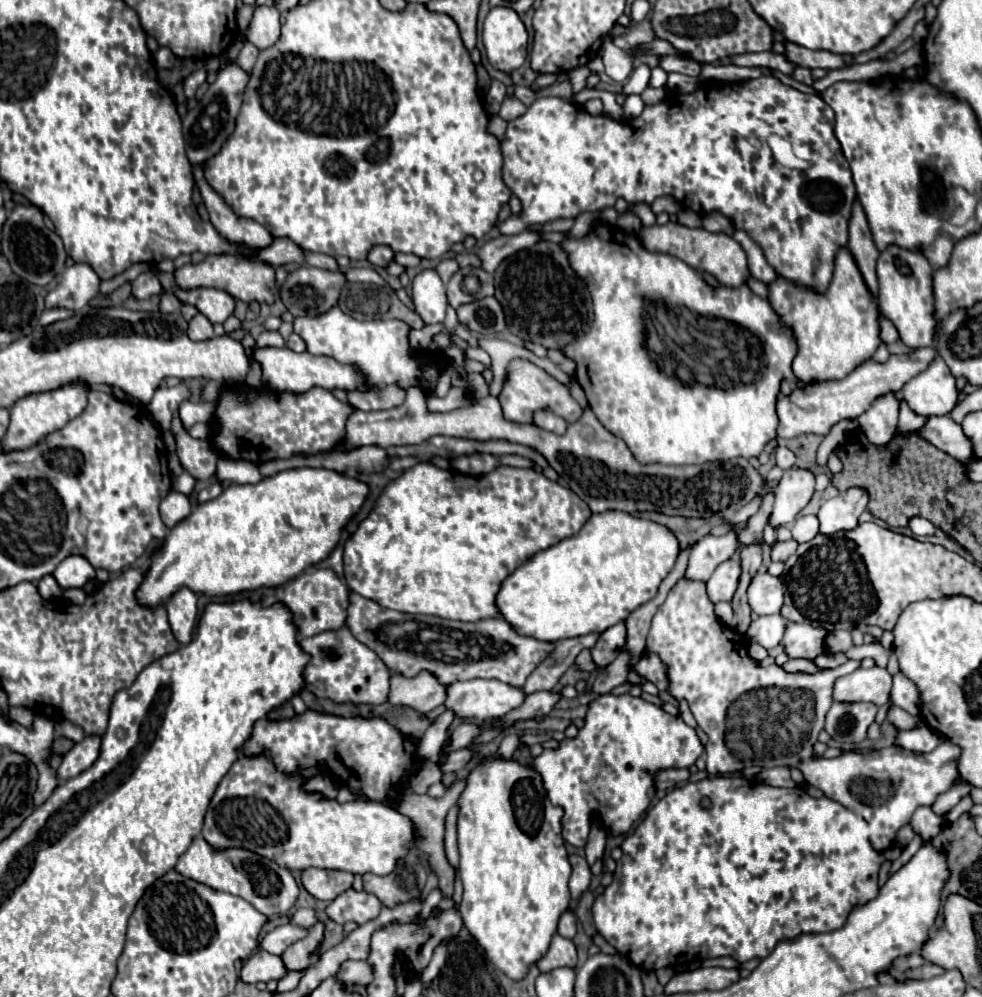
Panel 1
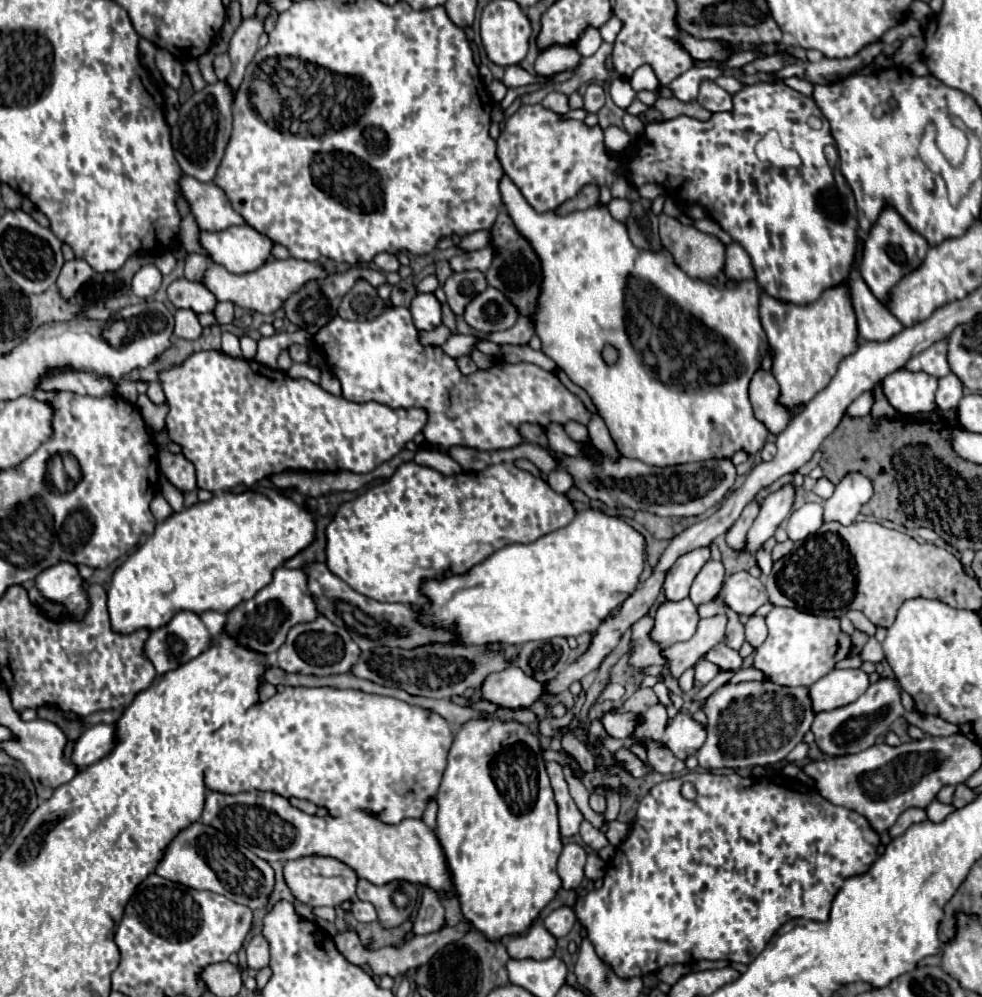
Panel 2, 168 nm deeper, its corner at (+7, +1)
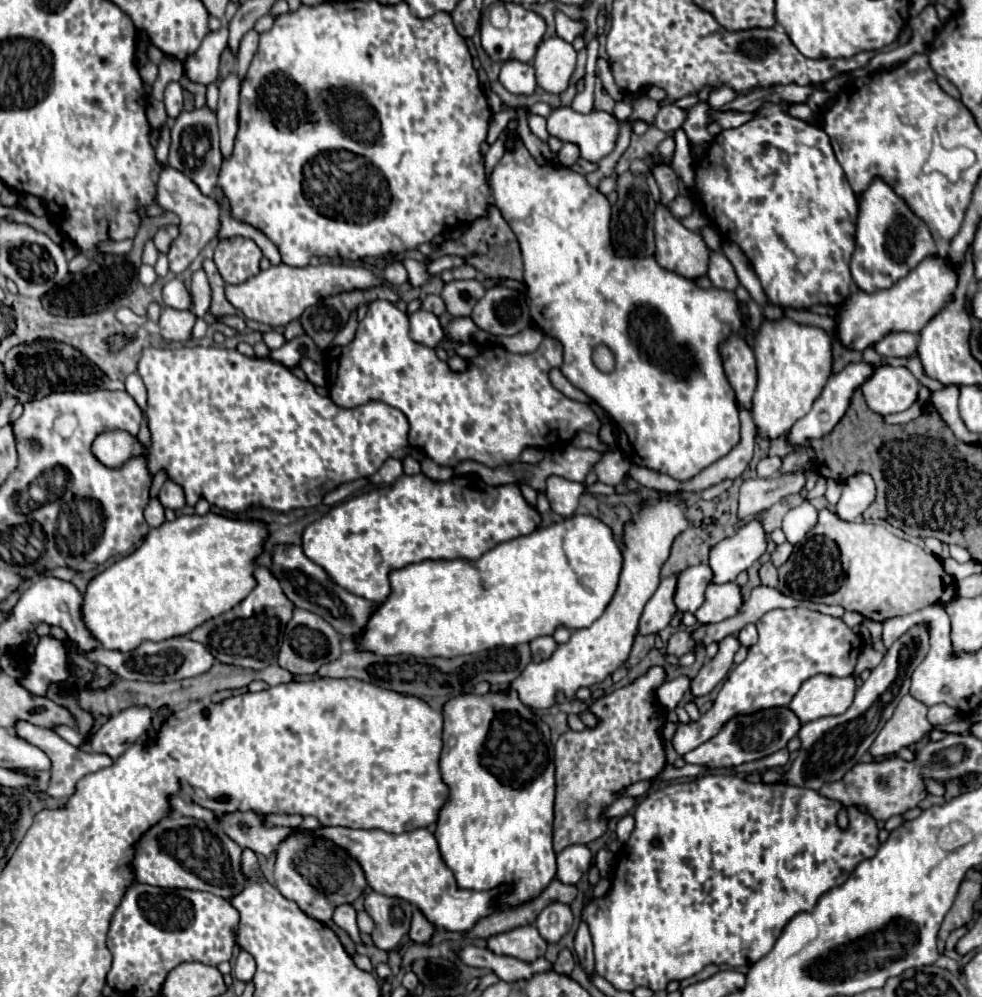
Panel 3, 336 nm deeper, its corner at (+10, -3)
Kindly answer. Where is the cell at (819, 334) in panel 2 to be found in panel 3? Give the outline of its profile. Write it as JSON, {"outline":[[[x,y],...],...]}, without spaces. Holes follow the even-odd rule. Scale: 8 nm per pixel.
{"outline":[[[764,317],[760,331],[756,335],[754,355],[758,361],[758,387],[756,387],[756,393],[752,399],[752,417],[754,417],[754,423],[762,437],[778,439],[792,427],[794,421],[802,419],[810,411],[814,399],[820,395],[822,387],[826,385],[828,377],[832,375],[832,363],[834,363],[832,337],[820,327],[802,325],[802,323],[796,323],[786,317],[780,317],[780,319]]]}

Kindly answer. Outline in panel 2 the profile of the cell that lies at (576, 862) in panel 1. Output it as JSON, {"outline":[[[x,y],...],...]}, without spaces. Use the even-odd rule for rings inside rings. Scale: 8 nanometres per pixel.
{"outline":[[[567,843],[559,855],[557,873],[563,881],[563,889],[577,889],[583,879],[583,867],[585,867],[585,849],[577,843]]]}

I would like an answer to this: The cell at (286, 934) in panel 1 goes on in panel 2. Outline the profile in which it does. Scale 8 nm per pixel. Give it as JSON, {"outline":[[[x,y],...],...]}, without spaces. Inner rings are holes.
{"outline":[[[255,935],[247,945],[247,967],[261,969],[269,963],[269,947],[261,935]]]}

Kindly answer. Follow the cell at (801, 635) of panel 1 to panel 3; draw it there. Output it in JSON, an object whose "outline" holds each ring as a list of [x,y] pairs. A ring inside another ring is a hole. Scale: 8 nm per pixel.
{"outline":[[[792,607],[792,609],[774,609],[772,613],[766,613],[756,623],[756,627],[760,633],[758,643],[752,645],[748,649],[748,657],[730,671],[712,709],[704,713],[698,721],[682,723],[676,729],[672,745],[678,755],[686,755],[688,751],[712,739],[720,731],[720,727],[734,715],[788,705],[802,687],[802,683],[818,673],[834,677],[852,675],[854,657],[848,639],[860,639],[860,637],[856,637],[844,625],[842,619],[822,615],[806,607]]]}

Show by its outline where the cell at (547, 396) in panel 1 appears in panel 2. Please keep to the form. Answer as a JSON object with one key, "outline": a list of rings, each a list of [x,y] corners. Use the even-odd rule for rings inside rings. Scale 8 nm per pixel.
{"outline":[[[385,305],[381,315],[371,321],[345,321],[335,317],[321,333],[317,333],[315,343],[325,351],[325,361],[333,375],[339,379],[343,397],[349,401],[377,401],[389,407],[417,407],[427,411],[427,423],[423,427],[425,441],[441,451],[461,445],[479,451],[495,451],[495,449],[511,449],[521,445],[525,439],[519,435],[521,423],[537,423],[547,427],[549,423],[565,425],[567,421],[577,421],[587,425],[591,413],[583,405],[583,401],[573,395],[555,375],[531,363],[505,363],[503,359],[493,361],[489,369],[479,369],[473,375],[463,375],[457,369],[455,359],[451,359],[441,347],[423,345],[419,341],[419,331],[411,321],[411,313],[407,307],[391,307]]]}

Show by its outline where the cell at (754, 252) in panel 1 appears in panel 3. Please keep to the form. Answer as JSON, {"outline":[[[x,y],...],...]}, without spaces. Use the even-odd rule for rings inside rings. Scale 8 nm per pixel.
{"outline":[[[712,251],[710,253],[710,265],[708,265],[708,277],[714,287],[734,291],[738,287],[738,277],[728,261],[728,257],[722,251]]]}

